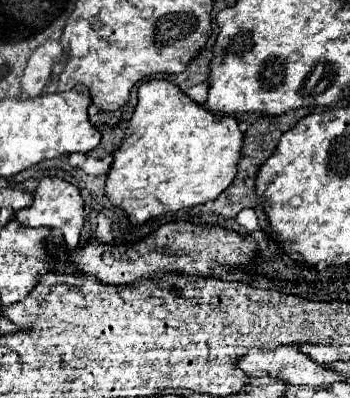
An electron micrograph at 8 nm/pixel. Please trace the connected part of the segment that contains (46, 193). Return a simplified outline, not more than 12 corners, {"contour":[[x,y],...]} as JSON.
{"contour":[[42,178],[16,220],[54,228],[64,242],[46,246],[60,264],[80,246],[84,202],[62,178]]}

